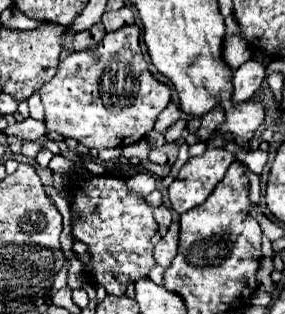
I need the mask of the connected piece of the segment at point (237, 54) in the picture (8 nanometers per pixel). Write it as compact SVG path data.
M234 16L226 18L226 36L224 36L224 44L222 44L222 60L234 72L236 68L240 68L240 64L248 62L250 58L252 58L252 50L240 38L238 24L236 24Z

